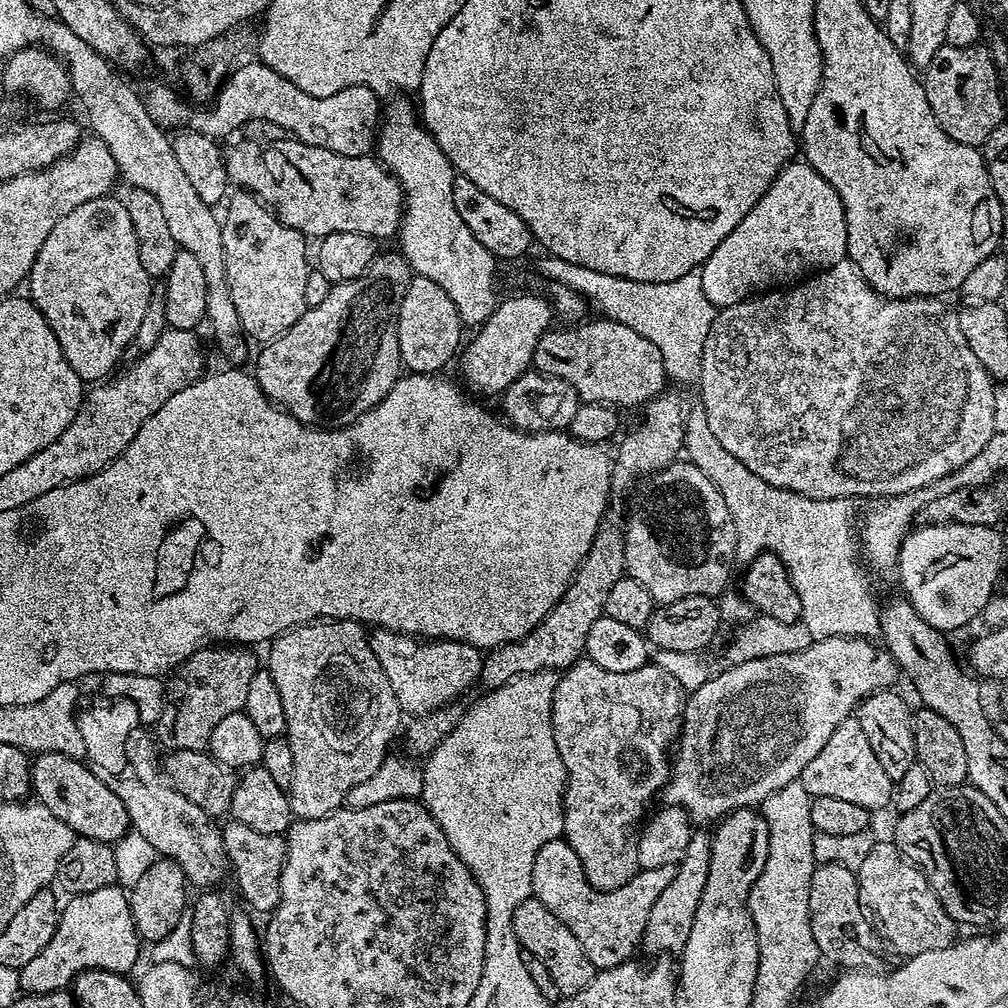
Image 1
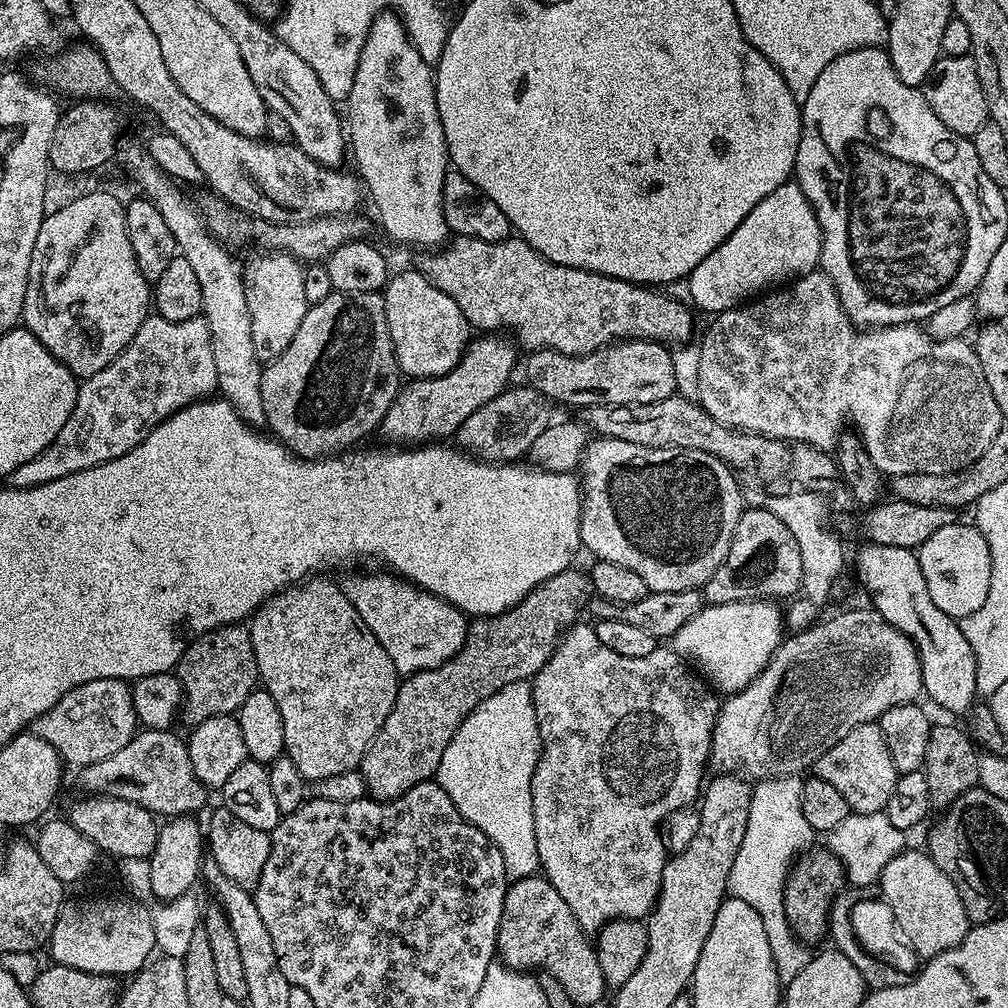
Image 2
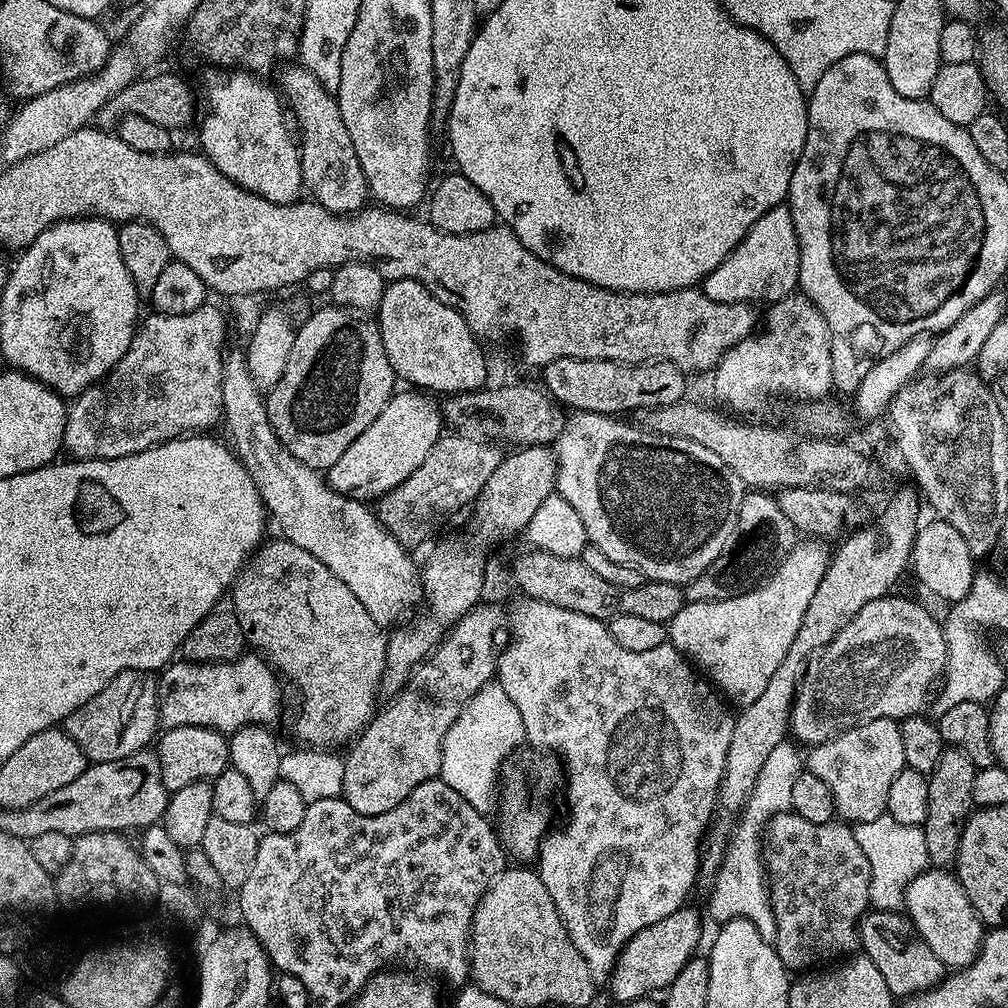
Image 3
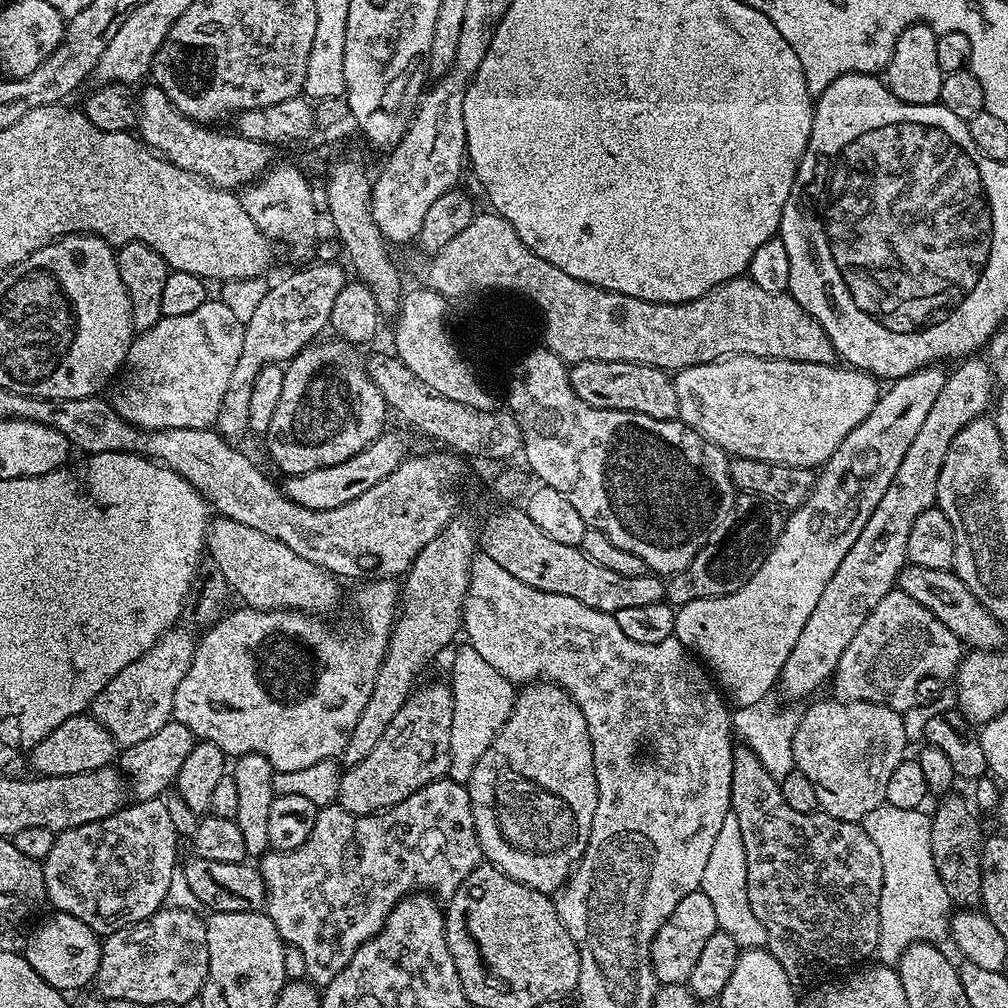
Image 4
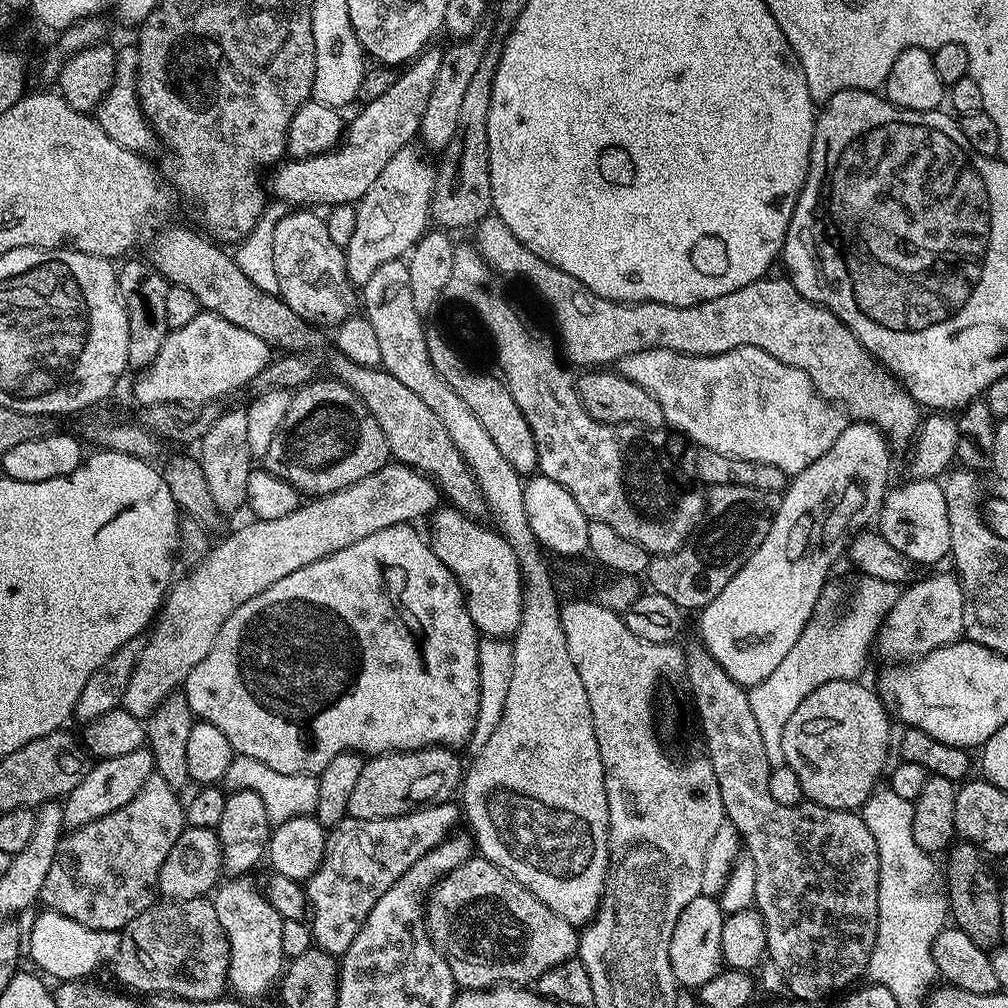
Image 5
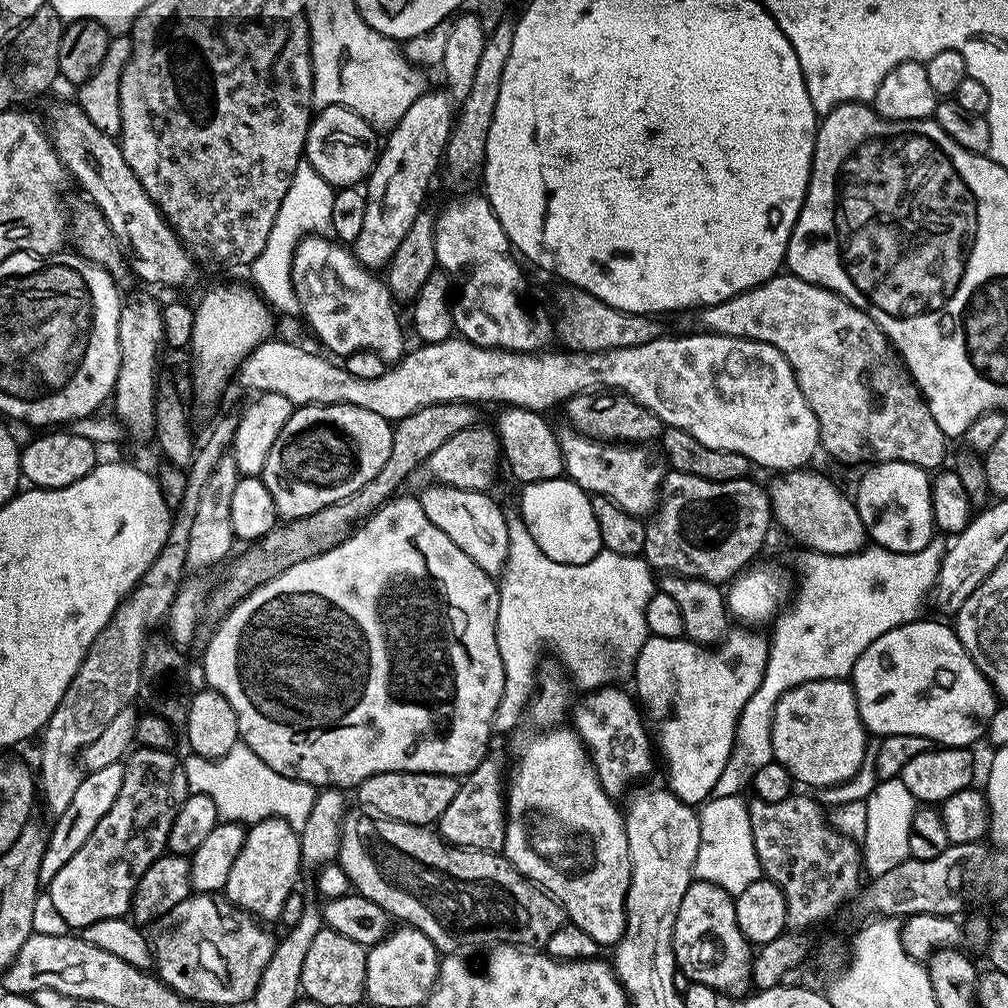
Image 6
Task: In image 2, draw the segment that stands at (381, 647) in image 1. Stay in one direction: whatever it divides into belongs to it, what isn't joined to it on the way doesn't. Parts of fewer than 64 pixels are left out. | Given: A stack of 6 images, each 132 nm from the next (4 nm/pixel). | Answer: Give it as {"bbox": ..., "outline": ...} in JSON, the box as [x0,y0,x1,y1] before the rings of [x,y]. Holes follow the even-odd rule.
{"bbox":[343,570,469,678],"outline":[[[388,570],[368,572],[365,576],[352,576],[343,581],[346,598],[358,610],[362,622],[382,642],[382,650],[394,662],[397,673],[407,678],[415,672],[425,672],[442,666],[462,650],[466,643],[469,617],[437,593],[419,587]]]}

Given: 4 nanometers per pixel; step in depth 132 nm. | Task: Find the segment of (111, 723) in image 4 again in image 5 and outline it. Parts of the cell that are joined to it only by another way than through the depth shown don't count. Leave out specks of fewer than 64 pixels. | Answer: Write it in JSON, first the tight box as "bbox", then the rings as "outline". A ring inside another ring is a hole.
{"bbox":[123,462,442,721],"outline":[[[389,462],[382,465],[374,474],[366,474],[358,482],[346,486],[337,492],[318,496],[301,503],[286,518],[273,520],[253,519],[252,524],[244,524],[237,532],[232,532],[221,544],[213,543],[209,547],[206,558],[193,568],[187,569],[184,577],[177,579],[168,589],[159,613],[147,633],[148,641],[143,641],[136,659],[134,670],[130,674],[130,682],[124,691],[123,708],[142,721],[150,716],[167,696],[175,693],[183,685],[184,679],[210,654],[210,646],[214,646],[214,638],[218,638],[218,630],[242,606],[242,602],[250,602],[254,594],[262,594],[278,578],[286,578],[286,574],[294,574],[294,570],[302,570],[302,566],[310,566],[310,562],[318,562],[378,530],[386,530],[386,526],[417,522],[425,516],[431,517],[441,507],[442,497],[439,488],[431,476],[425,476],[411,468],[409,464]]]}

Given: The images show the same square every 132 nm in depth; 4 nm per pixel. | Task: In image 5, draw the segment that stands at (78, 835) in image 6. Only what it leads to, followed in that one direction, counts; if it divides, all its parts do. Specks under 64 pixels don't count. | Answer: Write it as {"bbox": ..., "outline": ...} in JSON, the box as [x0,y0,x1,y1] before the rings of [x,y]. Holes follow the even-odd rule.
{"bbox":[63,747,154,830],"outline":[[[147,747],[139,748],[130,754],[121,754],[118,758],[106,758],[96,760],[95,763],[85,771],[84,777],[70,790],[70,794],[63,797],[64,805],[64,827],[71,830],[81,828],[106,814],[114,814],[118,806],[126,806],[138,790],[146,784],[146,778],[154,775],[152,753]]]}

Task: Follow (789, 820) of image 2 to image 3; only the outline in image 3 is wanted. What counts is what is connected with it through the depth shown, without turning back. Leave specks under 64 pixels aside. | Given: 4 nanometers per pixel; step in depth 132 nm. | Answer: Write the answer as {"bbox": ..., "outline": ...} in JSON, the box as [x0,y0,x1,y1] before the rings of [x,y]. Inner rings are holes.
{"bbox":[708,742,802,942],"outline":[[[785,742],[774,746],[770,754],[766,757],[766,762],[762,762],[762,768],[758,770],[757,781],[754,782],[754,790],[750,794],[746,807],[739,813],[740,825],[736,828],[736,836],[731,839],[724,850],[724,861],[720,863],[720,869],[716,871],[714,879],[711,881],[712,893],[708,896],[708,912],[716,919],[717,925],[725,924],[727,920],[749,920],[754,922],[754,930],[762,934],[769,942],[776,938],[776,919],[774,910],[768,901],[768,878],[764,870],[764,857],[762,855],[762,837],[764,829],[774,816],[780,812],[787,812],[791,809],[794,782],[798,779],[798,774],[802,770],[802,756],[796,753],[797,745],[792,742]]]}

